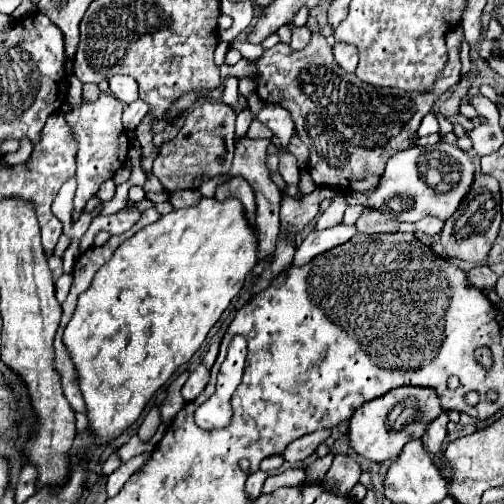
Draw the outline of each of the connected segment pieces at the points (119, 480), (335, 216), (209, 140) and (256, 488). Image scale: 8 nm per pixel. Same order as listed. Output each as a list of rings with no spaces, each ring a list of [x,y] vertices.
[[[145,451],[145,453],[137,455],[137,457],[133,457],[133,459],[129,459],[129,461],[123,463],[113,475],[109,475],[109,479],[107,479],[107,495],[109,495],[109,497],[115,497],[115,495],[121,491],[121,487],[125,485],[125,481],[127,481],[139,467],[143,467],[143,465],[147,463],[149,455],[151,455],[151,453]]]
[[[337,195],[337,197],[333,199],[331,207],[325,209],[325,211],[319,215],[315,229],[321,231],[321,229],[327,229],[327,227],[335,227],[335,225],[339,225],[341,219],[343,219],[343,211],[345,211],[345,209],[347,209],[347,203],[345,203],[343,195]]]
[[[221,101],[197,103],[183,121],[179,135],[161,145],[159,159],[153,163],[153,175],[161,181],[167,191],[197,189],[197,183],[209,181],[219,173],[227,173],[233,161],[235,145],[235,111]]]
[[[255,471],[255,473],[249,475],[249,479],[247,479],[247,495],[249,495],[251,501],[255,501],[261,495],[261,487],[263,487],[265,479],[267,479],[265,471]]]

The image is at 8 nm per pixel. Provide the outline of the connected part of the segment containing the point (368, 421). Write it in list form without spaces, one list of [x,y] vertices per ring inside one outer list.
[[[399,387],[389,393],[363,403],[349,419],[347,425],[347,443],[355,453],[371,461],[393,461],[399,457],[399,451],[411,439],[421,439],[427,423],[439,417],[443,409],[439,407],[439,397],[427,387]]]

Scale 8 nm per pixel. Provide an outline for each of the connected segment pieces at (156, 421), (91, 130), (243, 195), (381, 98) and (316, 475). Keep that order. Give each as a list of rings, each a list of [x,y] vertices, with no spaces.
[[[153,407],[153,409],[149,411],[149,415],[143,419],[143,423],[141,423],[141,427],[139,427],[139,433],[137,433],[137,435],[141,437],[141,441],[143,441],[143,443],[147,443],[147,441],[151,441],[151,437],[157,433],[159,425],[161,425],[159,409],[157,409],[157,407]]]
[[[101,93],[101,97],[93,103],[81,103],[67,113],[65,121],[69,123],[75,143],[77,143],[77,193],[75,193],[75,209],[73,209],[73,219],[77,219],[83,211],[83,205],[97,193],[99,185],[115,175],[119,167],[125,165],[127,161],[127,151],[129,151],[129,139],[121,123],[121,113],[123,113],[123,103],[119,103],[115,97]]]
[[[233,177],[225,185],[217,187],[215,199],[225,201],[225,199],[231,199],[231,197],[235,197],[235,199],[239,199],[243,203],[245,217],[247,217],[249,225],[255,229],[255,195],[253,195],[249,183],[243,177]]]
[[[315,19],[307,21],[313,33],[311,43],[295,51],[289,45],[275,45],[257,61],[257,95],[263,101],[279,103],[291,111],[299,139],[309,147],[309,173],[321,185],[341,187],[343,191],[373,191],[383,175],[383,167],[399,149],[413,147],[409,135],[419,129],[423,115],[427,115],[435,101],[459,81],[459,45],[463,29],[453,27],[447,37],[447,65],[437,75],[431,91],[395,91],[373,87],[357,79],[355,73],[343,71],[331,53]]]
[[[329,453],[325,457],[318,458],[305,469],[306,483],[319,484],[324,479],[327,471],[331,467],[333,454]]]

